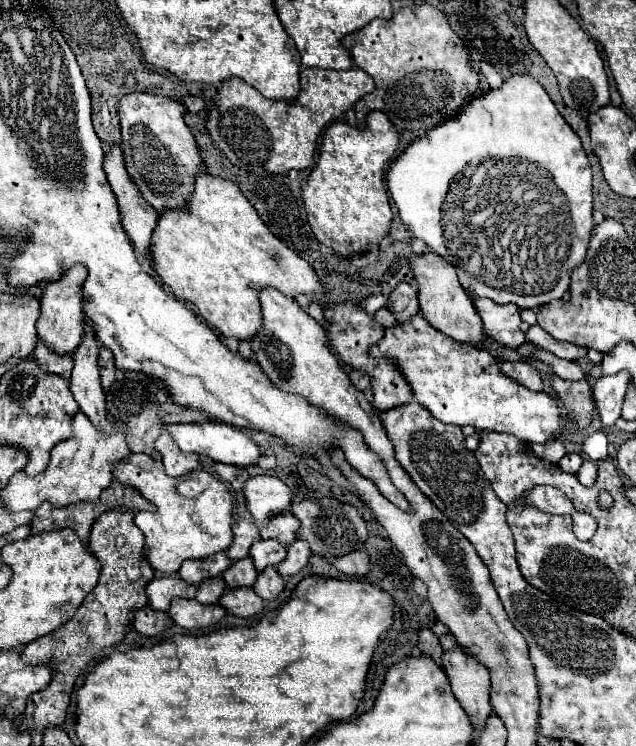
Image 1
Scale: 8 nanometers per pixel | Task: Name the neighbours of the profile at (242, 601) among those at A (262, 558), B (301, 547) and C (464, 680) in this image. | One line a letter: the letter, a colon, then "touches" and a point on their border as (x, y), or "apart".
A: apart
B: apart
C: apart

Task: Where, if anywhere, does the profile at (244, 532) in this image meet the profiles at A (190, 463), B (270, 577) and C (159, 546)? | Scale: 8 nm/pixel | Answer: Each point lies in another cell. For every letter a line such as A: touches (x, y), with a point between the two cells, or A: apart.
A: apart
B: apart
C: touches (232, 533)

